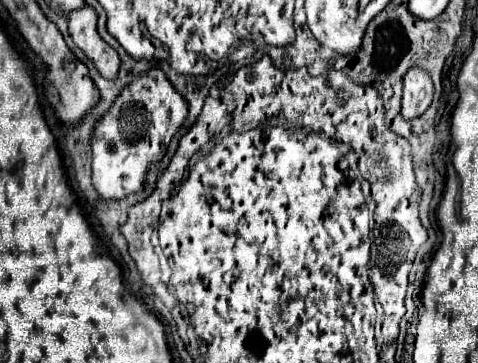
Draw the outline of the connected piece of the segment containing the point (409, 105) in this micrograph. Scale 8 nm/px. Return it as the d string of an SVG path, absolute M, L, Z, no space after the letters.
M413 67L403 77L403 103L401 115L405 119L415 119L429 107L433 99L433 83L427 71Z

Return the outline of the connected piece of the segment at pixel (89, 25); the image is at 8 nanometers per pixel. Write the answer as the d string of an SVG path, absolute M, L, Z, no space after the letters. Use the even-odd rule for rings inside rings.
M85 5L81 11L71 13L69 17L69 33L75 45L93 61L97 71L113 81L115 73L119 73L119 55L113 47L109 47L97 33L97 13L93 7Z

